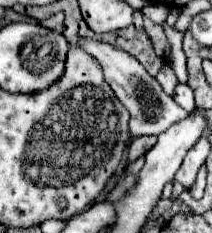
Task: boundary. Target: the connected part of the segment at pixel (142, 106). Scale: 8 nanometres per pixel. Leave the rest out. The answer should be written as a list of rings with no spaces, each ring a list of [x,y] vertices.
[[[82,40],[82,48],[100,62],[100,66],[104,68],[106,82],[110,84],[110,88],[114,90],[118,100],[128,108],[132,138],[158,136],[160,132],[168,130],[174,122],[186,118],[188,112],[182,106],[178,106],[174,102],[174,98],[164,94],[164,90],[160,88],[156,78],[152,78],[134,56],[130,56],[128,52],[116,50],[114,46],[106,44],[106,42],[100,42],[100,40]]]

